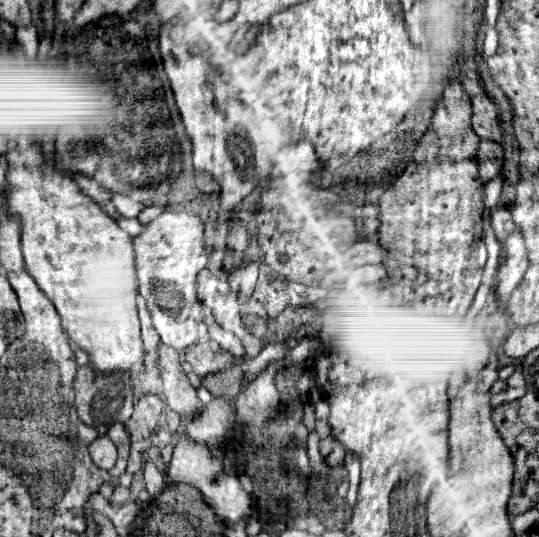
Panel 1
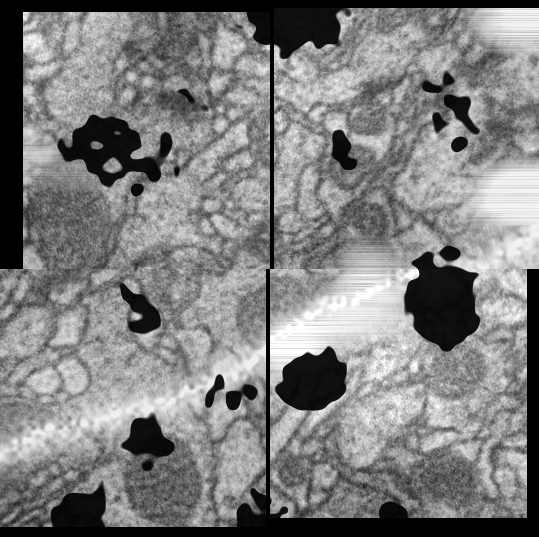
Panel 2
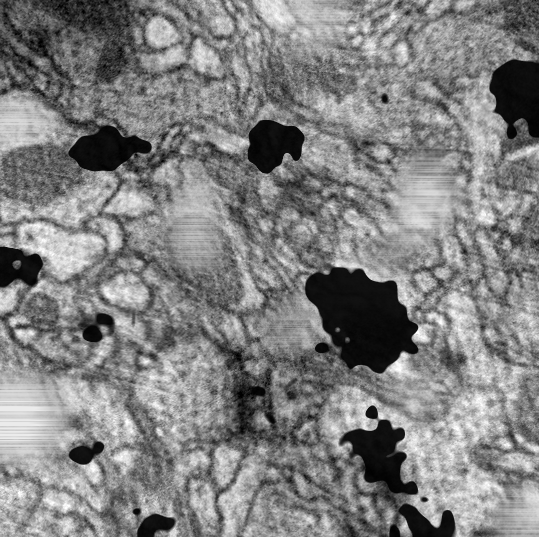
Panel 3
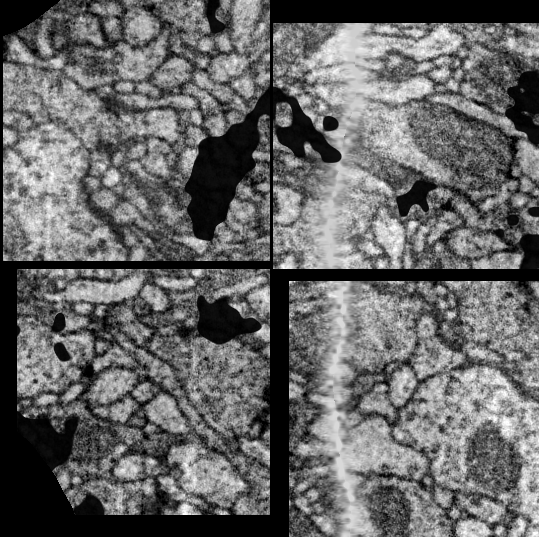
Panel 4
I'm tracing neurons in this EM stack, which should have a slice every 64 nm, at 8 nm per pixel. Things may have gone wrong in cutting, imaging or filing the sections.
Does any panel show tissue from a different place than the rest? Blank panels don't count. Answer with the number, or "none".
1

